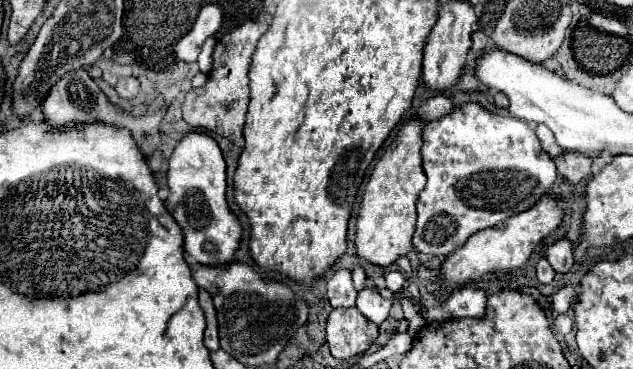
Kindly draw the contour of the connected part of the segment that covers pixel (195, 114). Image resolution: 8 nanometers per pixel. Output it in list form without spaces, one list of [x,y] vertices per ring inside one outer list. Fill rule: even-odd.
[[[246,21],[238,29],[226,33],[216,49],[214,49],[214,67],[210,71],[208,83],[204,87],[192,89],[184,101],[184,119],[192,127],[210,129],[234,143],[242,141],[242,127],[246,121],[246,109],[250,101],[250,87],[248,87],[248,69],[252,55],[256,51],[258,39],[268,31],[266,21]]]

